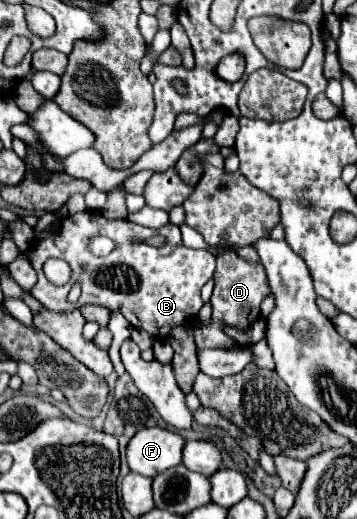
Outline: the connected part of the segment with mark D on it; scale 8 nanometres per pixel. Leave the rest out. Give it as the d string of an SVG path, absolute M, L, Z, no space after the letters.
M226 247L226 253L216 257L214 271L214 293L212 293L212 323L194 329L194 339L198 349L216 349L216 347L234 347L236 343L224 335L224 325L248 327L252 321L260 317L260 303L270 295L268 279L264 275L264 267L260 263L246 263L236 255L234 247Z

